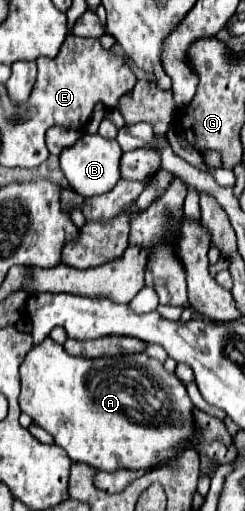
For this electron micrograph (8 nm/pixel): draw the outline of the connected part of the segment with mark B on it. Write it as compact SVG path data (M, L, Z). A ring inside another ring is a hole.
M82 135L82 139L74 147L62 151L60 167L66 175L72 191L76 191L80 197L88 199L88 197L108 193L119 181L122 153L123 151L116 139L104 139L100 135Z

